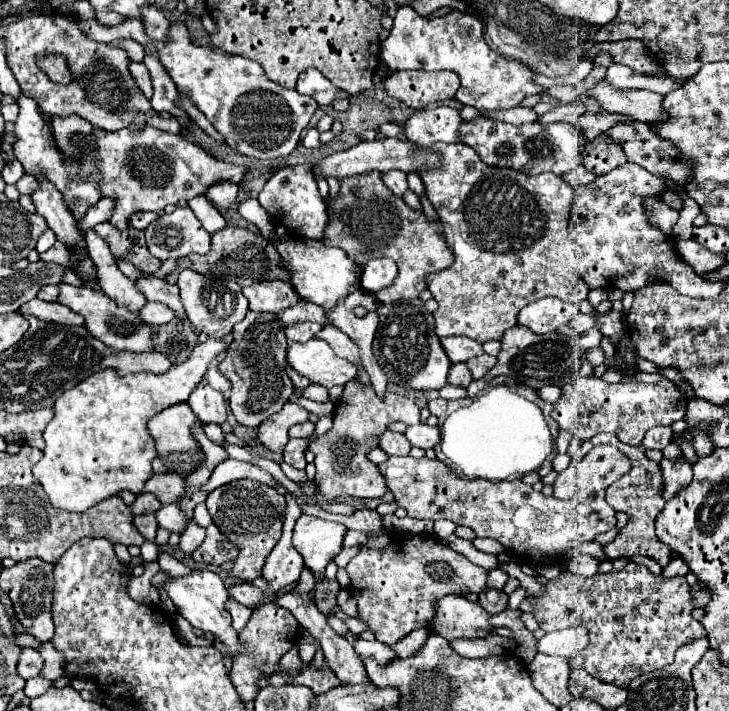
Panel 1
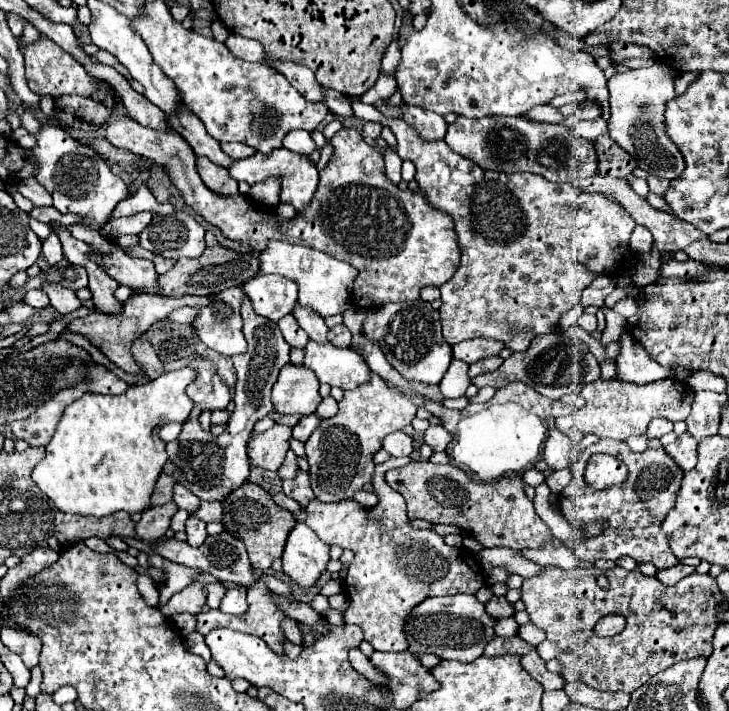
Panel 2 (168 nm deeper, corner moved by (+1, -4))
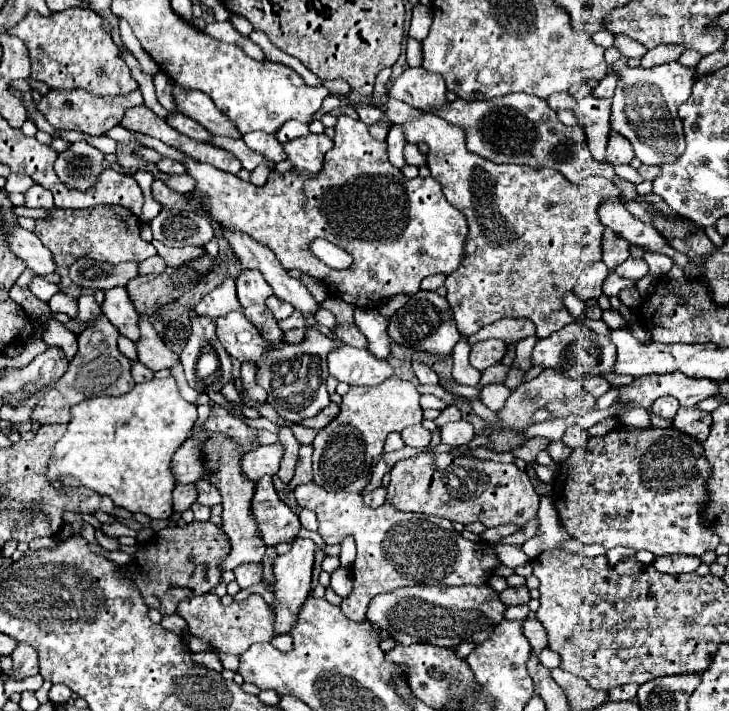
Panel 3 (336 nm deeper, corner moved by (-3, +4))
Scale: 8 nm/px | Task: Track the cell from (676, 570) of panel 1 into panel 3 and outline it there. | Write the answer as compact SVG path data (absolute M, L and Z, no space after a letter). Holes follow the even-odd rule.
M663 556L653 562L653 566L665 574L695 572L699 568L699 564L701 564L701 560L697 556Z

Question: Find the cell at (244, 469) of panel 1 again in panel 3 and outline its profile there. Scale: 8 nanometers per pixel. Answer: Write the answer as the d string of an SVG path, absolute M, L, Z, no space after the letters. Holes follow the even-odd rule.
M301 508L301 512L299 512L299 522L301 522L301 526L307 528L307 530L317 530L317 518L315 518L315 514L313 514L311 510L307 510L307 508Z

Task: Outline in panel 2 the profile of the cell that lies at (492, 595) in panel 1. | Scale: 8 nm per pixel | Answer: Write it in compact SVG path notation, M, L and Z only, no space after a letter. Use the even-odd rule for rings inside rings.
M493 596L493 598L485 604L485 608L487 608L489 616L493 616L493 618L497 618L497 620L501 620L501 618L509 618L509 616L515 614L513 604L509 604L505 596Z

